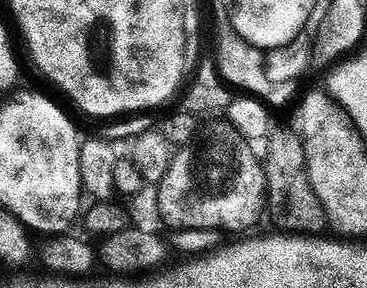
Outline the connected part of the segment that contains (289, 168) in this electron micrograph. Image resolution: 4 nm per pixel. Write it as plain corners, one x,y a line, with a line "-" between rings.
273,127
267,137
268,149
262,162
262,181
266,189
266,216
277,224
284,234
314,236
323,233
329,227
328,215
318,200
308,177
308,168
304,164
304,142
293,129

